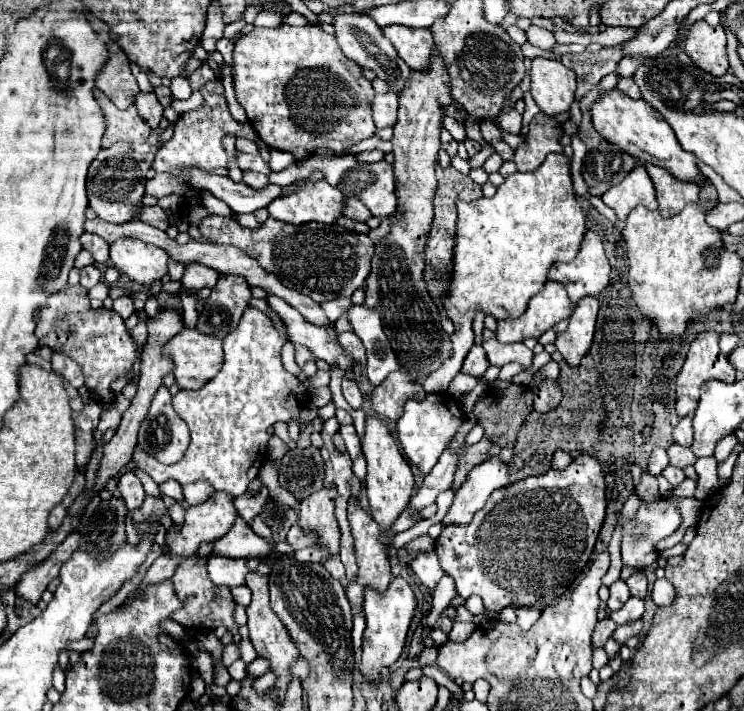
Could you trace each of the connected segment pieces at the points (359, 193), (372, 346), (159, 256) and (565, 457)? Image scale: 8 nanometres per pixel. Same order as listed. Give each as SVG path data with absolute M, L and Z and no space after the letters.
M386 160L372 164L358 164L344 176L344 194L360 198L372 216L384 218L396 212L394 168Z
M354 304L348 310L348 320L352 324L354 334L362 340L366 348L366 374L374 386L382 384L388 372L404 370L398 362L396 352L390 346L390 340L382 330L380 316L374 308L368 308L366 304Z
M120 238L110 244L110 262L140 284L152 284L168 272L168 254L134 238Z
M558 450L553 455L552 468L554 468L554 470L564 470L572 460L573 459L569 453Z

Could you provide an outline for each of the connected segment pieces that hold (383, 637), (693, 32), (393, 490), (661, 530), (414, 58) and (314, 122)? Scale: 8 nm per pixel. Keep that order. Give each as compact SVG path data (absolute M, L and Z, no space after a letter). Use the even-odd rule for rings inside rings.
M396 576L388 584L388 590L384 594L366 588L364 592L364 616L366 616L366 630L364 630L364 640L362 640L362 660L360 660L360 672L364 674L366 680L378 680L382 670L388 668L398 660L402 654L402 648L406 644L406 634L410 628L410 620L414 616L416 608L416 598L410 588L410 584Z
M706 20L694 22L690 26L688 38L684 42L684 50L698 68L702 68L714 76L726 74L726 70L728 70L726 34L720 24L710 26Z
M368 416L366 418L366 430L362 438L362 452L368 462L368 474L366 474L366 492L368 492L368 502L370 502L370 512L372 518L382 526L390 528L394 520L400 516L404 508L408 508L412 488L414 488L414 476L412 470L406 462L406 458L400 454L386 422L378 416Z
M670 500L642 502L636 518L626 522L622 528L622 562L624 562L624 566L646 568L646 566L654 564L658 560L658 552L654 550L656 540L670 536L678 526L680 526L680 514Z
M386 26L382 28L384 36L392 42L398 56L412 68L412 70L426 70L430 64L432 52L432 34L428 28L408 28L408 26Z
M280 24L276 28L254 28L250 34L242 36L234 44L232 70L234 70L236 100L246 110L248 120L258 132L258 136L270 148L292 154L296 162L304 162L316 152L316 148L324 146L326 142L346 142L344 146L354 146L374 136L376 128L394 126L396 122L398 96L394 92L374 96L370 80L362 76L362 68L356 62L348 60L340 50L336 38L332 34L326 34L320 26Z

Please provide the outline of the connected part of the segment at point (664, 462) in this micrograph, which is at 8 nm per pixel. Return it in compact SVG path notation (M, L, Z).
M656 446L656 448L652 450L652 454L650 454L648 472L656 476L656 474L660 474L666 466L668 466L668 454L666 454L666 450L664 450L664 448L660 448L660 446Z

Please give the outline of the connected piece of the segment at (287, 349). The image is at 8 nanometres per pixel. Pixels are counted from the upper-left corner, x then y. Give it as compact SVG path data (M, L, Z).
M286 342L286 344L284 344L284 348L282 348L281 351L281 358L284 368L291 374L298 376L300 368L298 368L295 361L295 347L292 342Z

